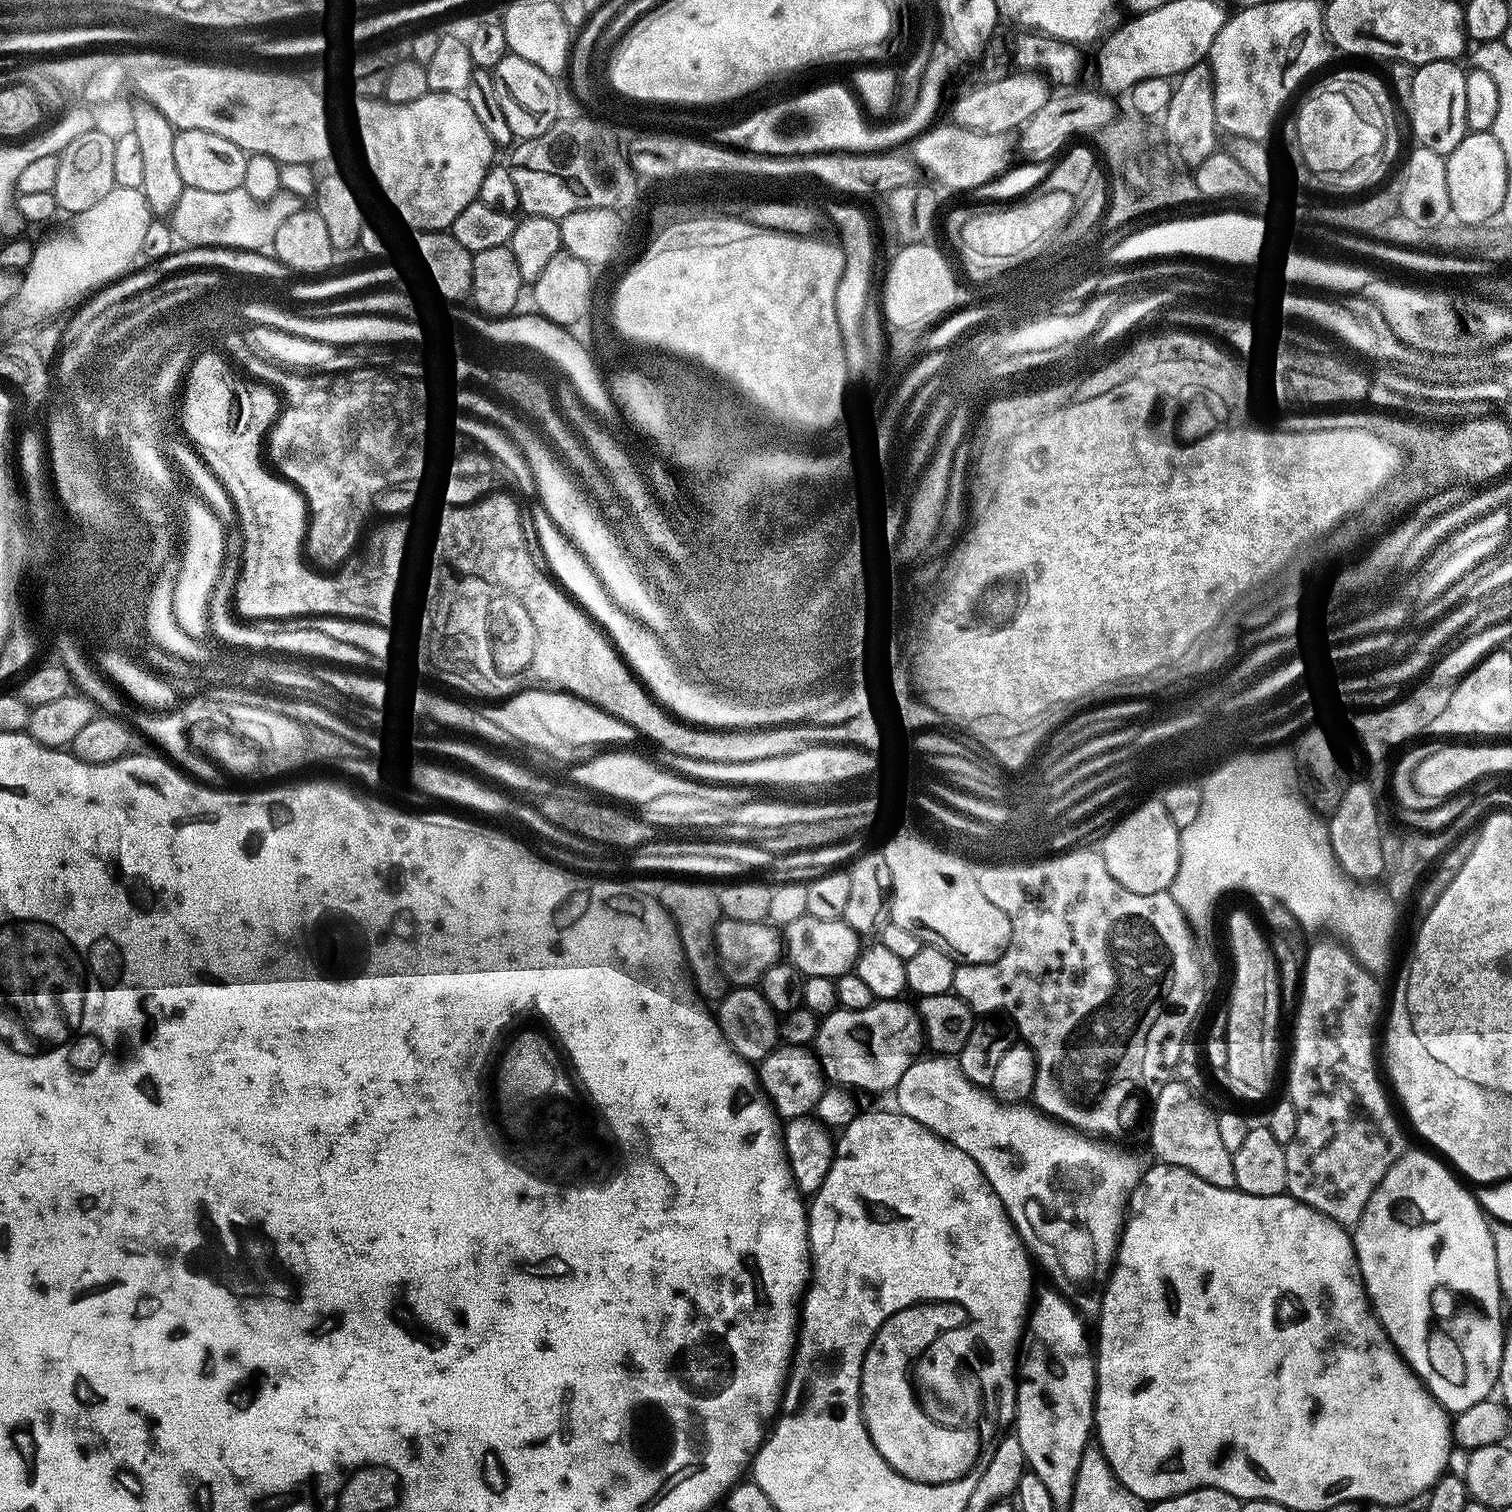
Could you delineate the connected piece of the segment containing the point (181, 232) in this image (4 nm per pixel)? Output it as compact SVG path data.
M186 186L170 213L170 225L175 239L189 248L232 248L259 252L270 236L268 212L264 208L265 205L243 186L225 192Z

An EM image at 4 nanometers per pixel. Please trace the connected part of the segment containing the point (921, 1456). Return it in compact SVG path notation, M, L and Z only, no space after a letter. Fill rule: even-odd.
M931 1302L911 1304L898 1310L876 1331L862 1362L860 1414L868 1436L892 1469L919 1484L953 1484L955 1480L963 1480L982 1456L976 1448L976 1432L972 1428L940 1428L932 1420L924 1420L916 1412L916 1400L912 1400L908 1384L904 1384L908 1356L916 1356L936 1336L940 1324L956 1324L956 1320L965 1319L966 1313L956 1312L956 1308L935 1308Z

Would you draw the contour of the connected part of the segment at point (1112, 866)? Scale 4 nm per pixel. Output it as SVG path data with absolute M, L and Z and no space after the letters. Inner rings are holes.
M1163 803L1140 804L1132 813L1121 815L1115 824L1103 833L1104 841L1098 845L1102 862L1106 862L1106 870L1126 890L1134 890L1134 894L1154 894L1167 892L1176 880L1176 871L1180 861L1180 834L1170 820Z

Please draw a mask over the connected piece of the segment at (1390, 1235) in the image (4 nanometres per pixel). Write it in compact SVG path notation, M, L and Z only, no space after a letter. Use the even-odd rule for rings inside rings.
M1405 1151L1403 1156L1398 1157L1389 1166L1388 1173L1382 1178L1374 1194L1370 1194L1370 1200L1362 1210L1362 1218L1354 1225L1354 1243L1356 1261L1360 1267L1360 1276L1364 1280L1364 1289L1368 1291L1372 1311L1380 1319L1380 1324L1387 1330L1388 1337L1392 1339L1392 1344L1400 1351L1400 1355L1412 1367L1413 1372L1424 1381L1430 1395L1443 1406L1445 1412L1455 1414L1474 1406L1474 1402L1482 1402L1493 1395L1500 1378L1506 1321L1500 1317L1502 1291L1496 1269L1495 1246L1489 1217L1475 1195L1471 1191L1468 1193L1459 1184L1461 1181L1454 1175L1453 1169L1443 1159L1437 1158L1431 1151L1428 1152Z

